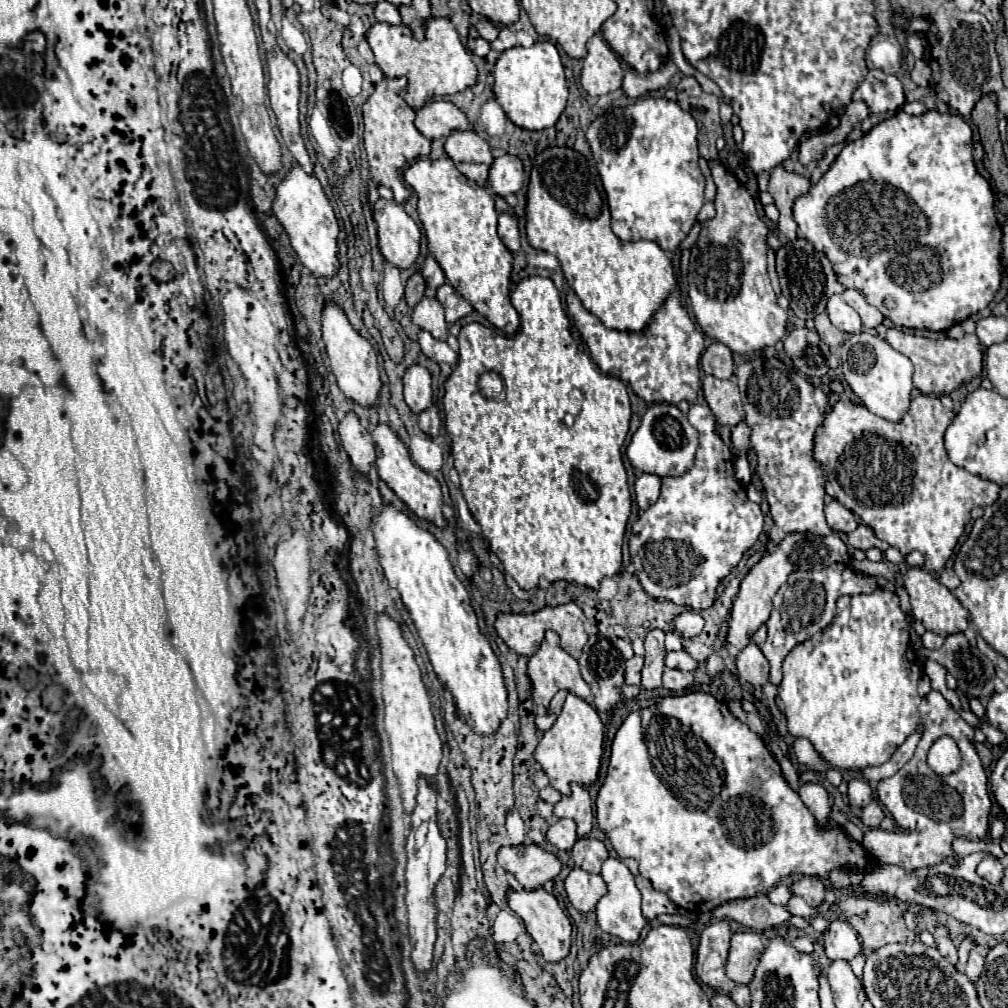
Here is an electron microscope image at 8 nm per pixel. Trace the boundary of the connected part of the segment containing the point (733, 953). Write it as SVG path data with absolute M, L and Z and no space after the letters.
M756 931L734 933L730 943L730 955L726 961L726 975L740 985L748 985L754 977L754 969L764 949L766 943L760 933Z

